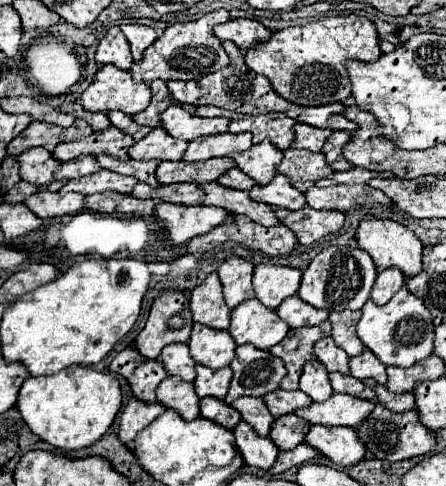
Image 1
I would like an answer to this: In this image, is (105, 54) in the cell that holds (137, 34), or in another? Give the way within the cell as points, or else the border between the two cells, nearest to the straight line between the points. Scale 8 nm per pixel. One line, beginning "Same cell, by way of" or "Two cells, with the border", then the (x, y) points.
Two cells, with the border (120, 27), (120, 30), (123, 32), (123, 35), (127, 38), (127, 41), (129, 42), (134, 62)

